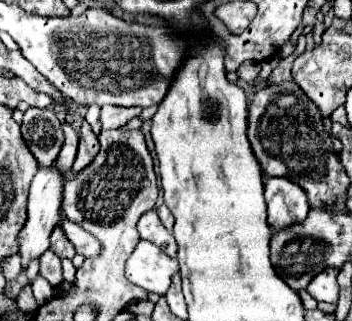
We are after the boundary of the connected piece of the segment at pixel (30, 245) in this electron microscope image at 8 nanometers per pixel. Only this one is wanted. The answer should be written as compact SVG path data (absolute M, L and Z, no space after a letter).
M56 164L48 168L40 168L30 184L30 198L28 198L28 220L26 226L20 232L20 256L22 256L22 266L26 268L28 262L42 252L48 250L50 246L50 234L54 226L60 224L60 214L62 214L62 194L64 194L64 174L56 168Z

